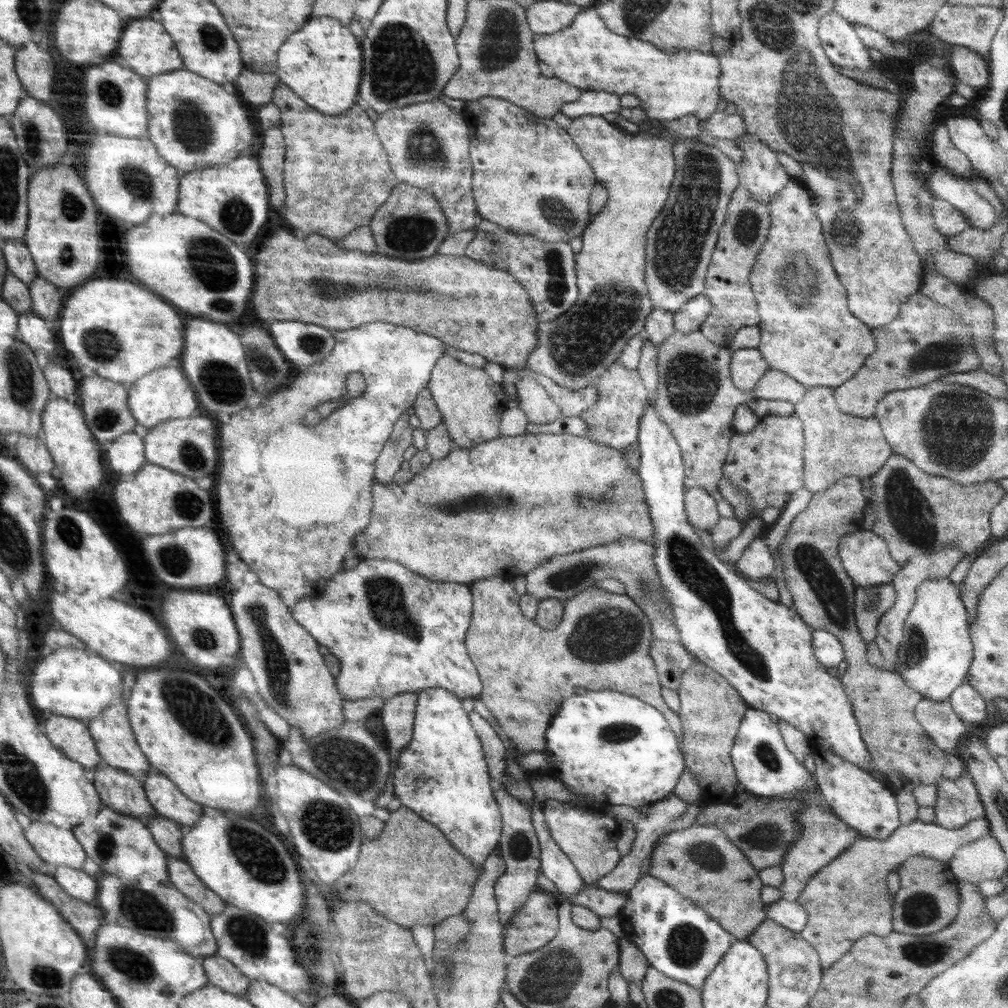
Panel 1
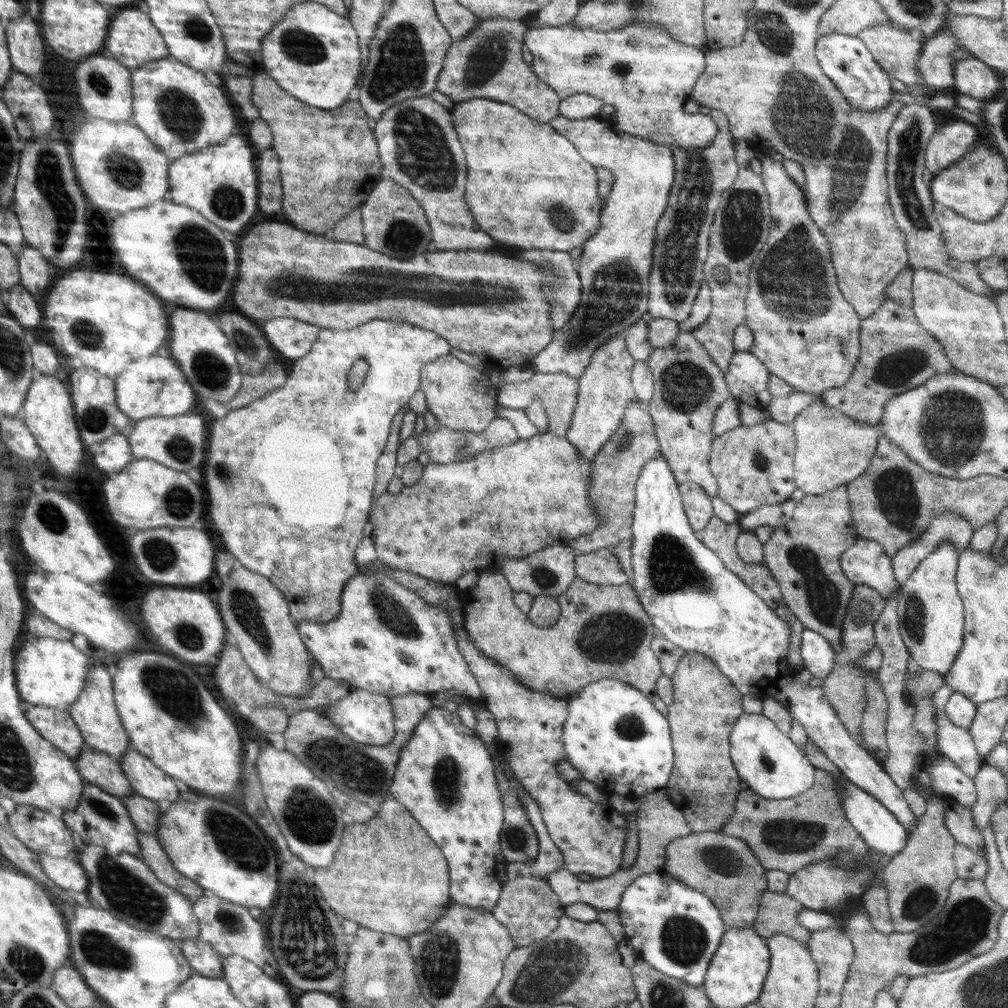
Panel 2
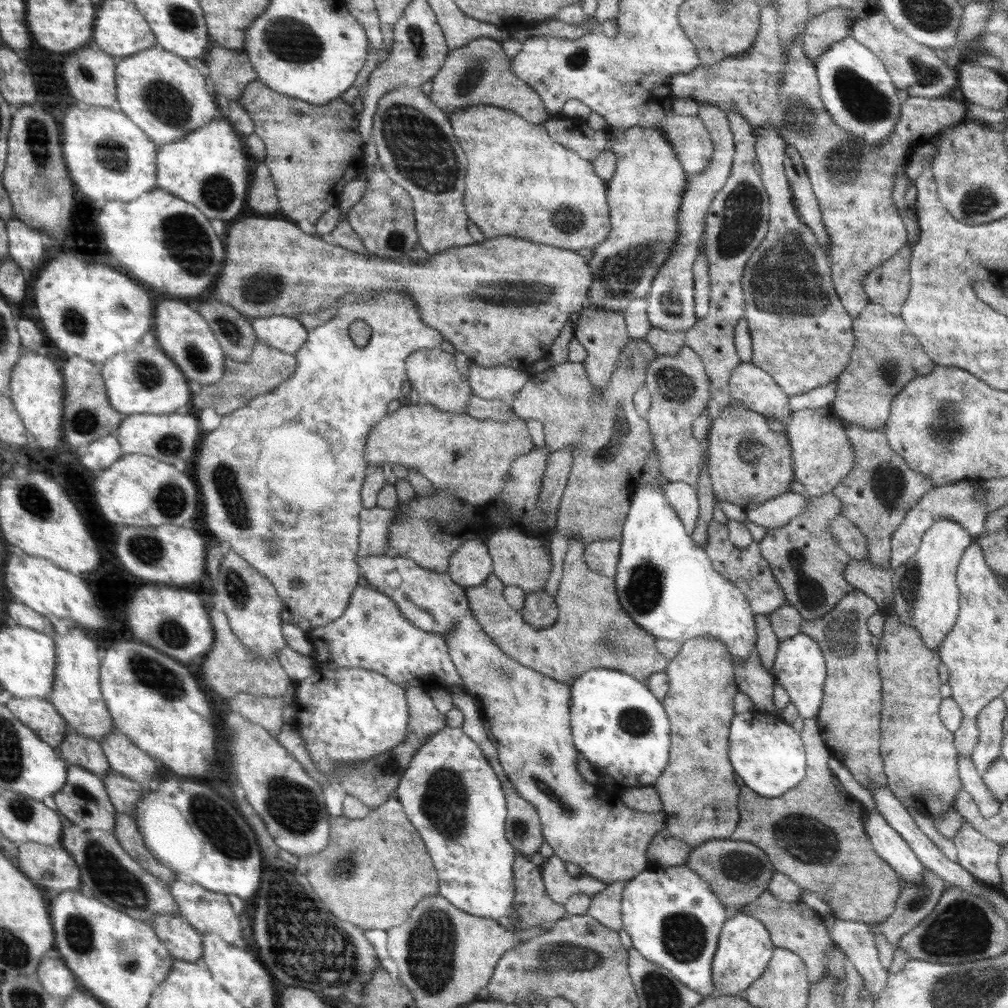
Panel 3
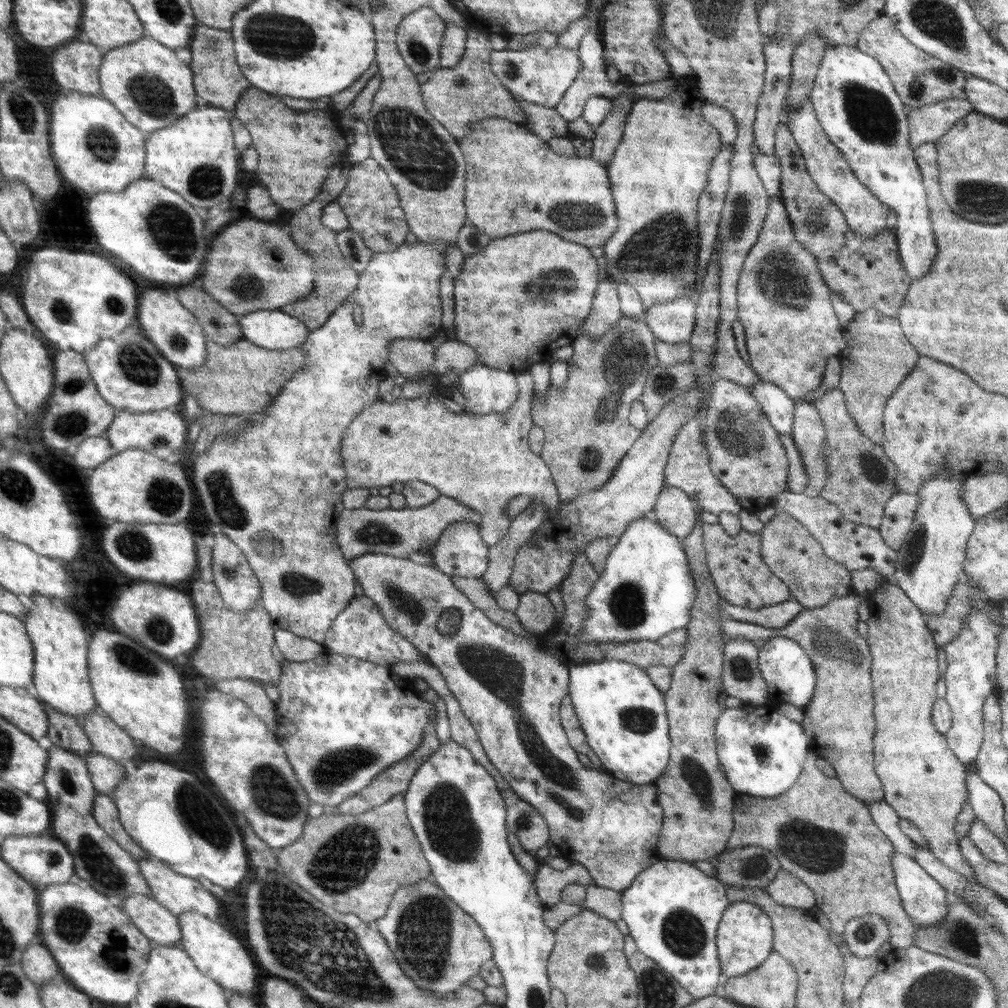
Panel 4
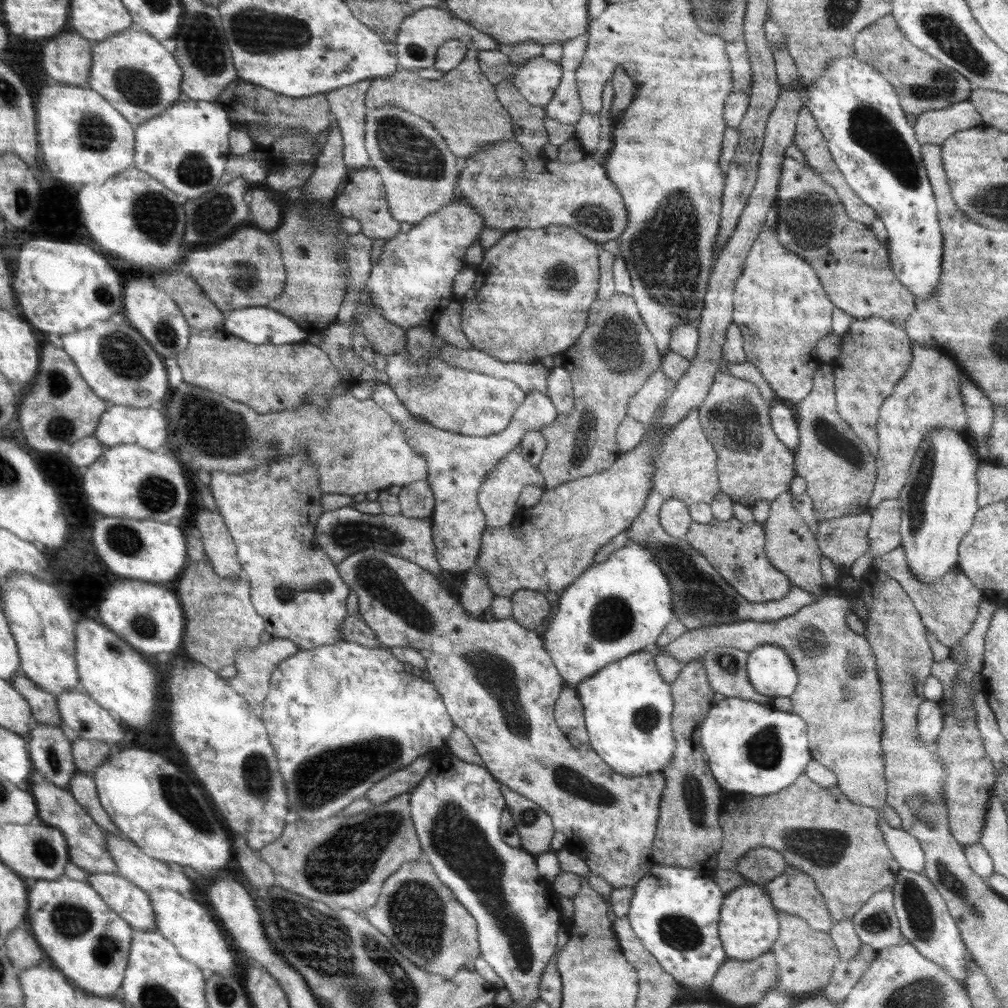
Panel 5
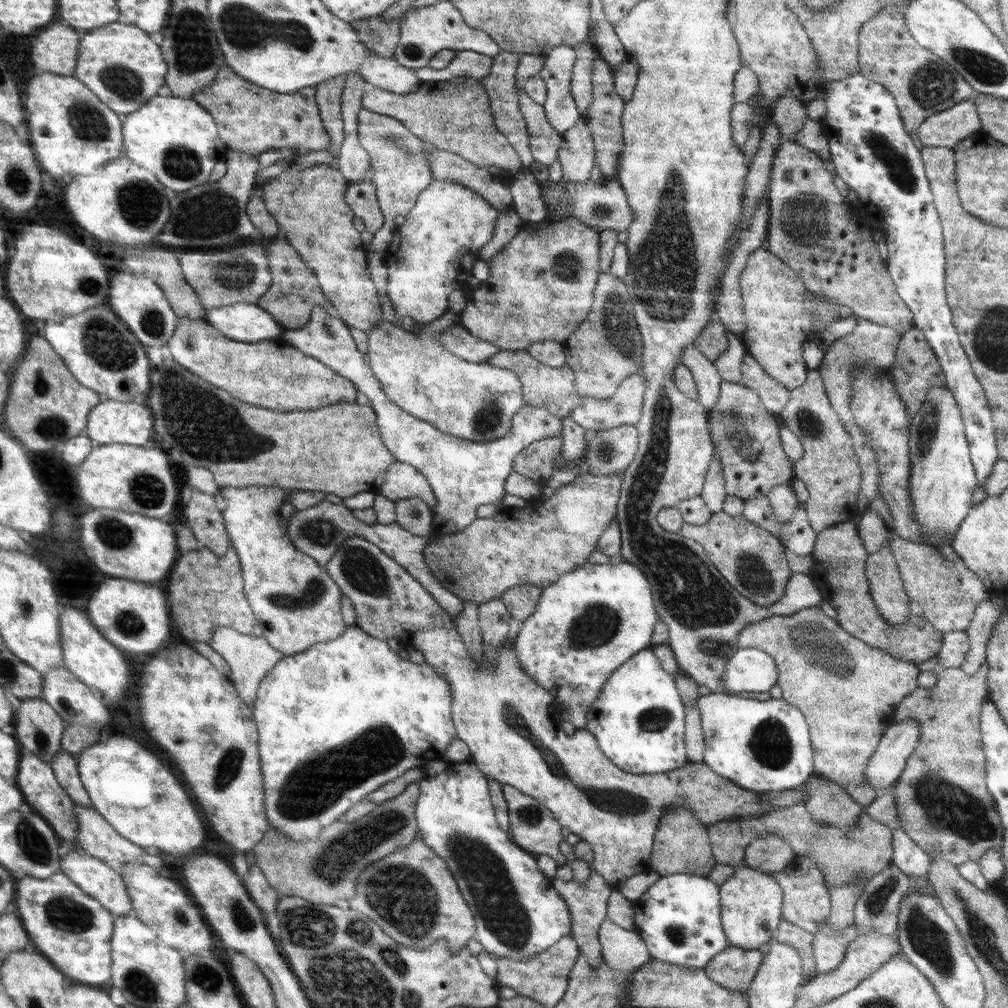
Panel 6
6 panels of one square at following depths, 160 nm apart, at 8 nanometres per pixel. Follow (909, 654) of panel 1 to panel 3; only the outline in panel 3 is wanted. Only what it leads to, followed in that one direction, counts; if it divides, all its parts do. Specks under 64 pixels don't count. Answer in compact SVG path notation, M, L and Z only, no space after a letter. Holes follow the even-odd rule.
M939 518L922 536L916 554L892 571L893 606L897 617L906 626L913 626L932 651L937 651L956 624L960 610L957 566L966 547L973 540L972 535L957 522Z

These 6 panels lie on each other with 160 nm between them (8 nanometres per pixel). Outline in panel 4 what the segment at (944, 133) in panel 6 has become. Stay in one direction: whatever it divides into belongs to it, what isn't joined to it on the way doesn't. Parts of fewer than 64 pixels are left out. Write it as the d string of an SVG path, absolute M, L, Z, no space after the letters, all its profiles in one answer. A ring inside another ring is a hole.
M963 97L948 99L921 107L912 107L907 115L909 141L912 148L925 142L935 142L964 115L971 113L973 106Z

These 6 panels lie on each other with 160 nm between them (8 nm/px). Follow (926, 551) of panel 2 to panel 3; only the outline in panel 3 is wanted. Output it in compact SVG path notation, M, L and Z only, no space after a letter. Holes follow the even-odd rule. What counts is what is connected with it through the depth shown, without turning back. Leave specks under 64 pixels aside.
M962 480L954 483L948 483L944 486L933 487L906 513L900 526L896 528L891 538L891 570L894 571L899 566L908 562L908 559L916 554L920 541L924 533L939 518L947 518L957 522L962 528L968 531L973 538L983 532L986 517L990 510L985 506L985 490L975 484L975 481Z

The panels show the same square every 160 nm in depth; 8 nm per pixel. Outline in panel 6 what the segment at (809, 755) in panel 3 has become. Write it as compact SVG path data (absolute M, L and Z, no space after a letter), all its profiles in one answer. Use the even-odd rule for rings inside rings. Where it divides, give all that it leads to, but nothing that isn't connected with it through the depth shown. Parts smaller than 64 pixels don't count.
M794 804L790 808L776 808L754 818L715 822L707 831L716 862L735 868L744 864L745 848L750 841L767 834L777 834L792 847L796 857L808 858L817 864L828 888L831 884L841 886L855 882L859 874L863 874L868 881L885 870L893 859L892 828L872 820L864 811L855 827L843 833L830 825L817 825L808 814L805 804Z

